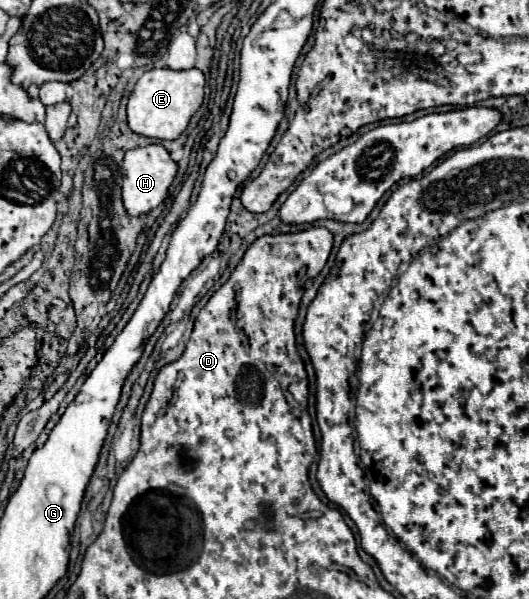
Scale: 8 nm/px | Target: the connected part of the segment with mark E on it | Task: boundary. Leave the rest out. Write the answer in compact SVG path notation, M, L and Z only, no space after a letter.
M150 69L146 71L130 99L128 99L128 125L134 133L154 139L176 139L188 127L190 117L198 111L204 99L204 73L200 69L172 71L172 69Z

